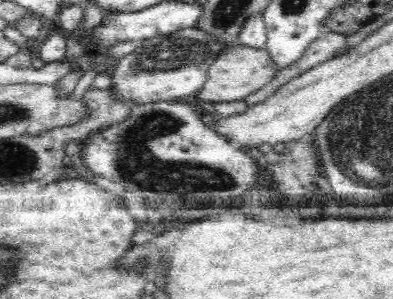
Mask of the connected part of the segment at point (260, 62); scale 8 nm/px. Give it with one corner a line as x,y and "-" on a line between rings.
240,45
227,47
209,67
206,81
195,96
199,96
203,102
219,105
220,102
240,101
256,93
257,90
271,82
279,72
279,69
271,64
266,50
267,48
253,49

